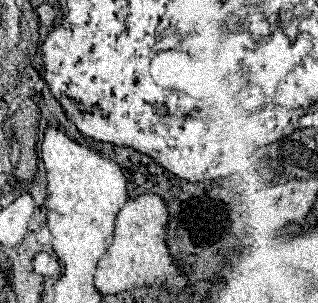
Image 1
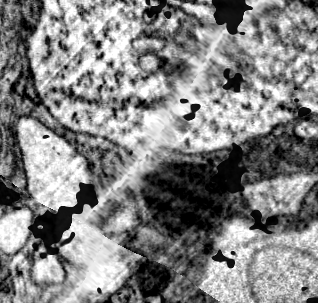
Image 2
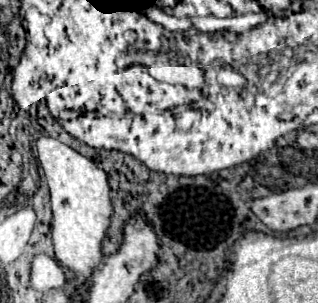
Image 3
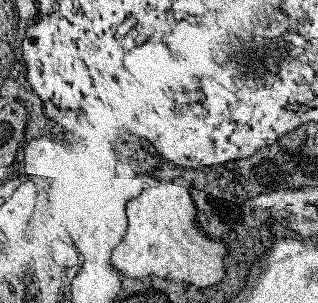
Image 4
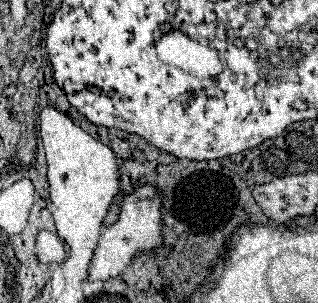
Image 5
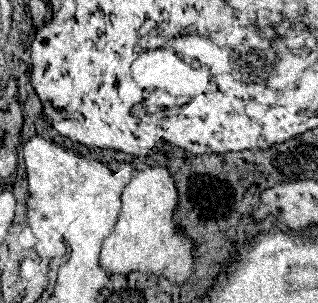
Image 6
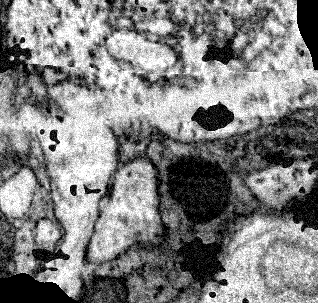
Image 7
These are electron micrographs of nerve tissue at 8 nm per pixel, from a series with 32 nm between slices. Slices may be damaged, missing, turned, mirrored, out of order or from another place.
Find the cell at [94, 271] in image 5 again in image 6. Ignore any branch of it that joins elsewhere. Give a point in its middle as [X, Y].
[146, 235]

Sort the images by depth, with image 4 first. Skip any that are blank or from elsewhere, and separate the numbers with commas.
4, 6, 1, 7, 5, 3, 2

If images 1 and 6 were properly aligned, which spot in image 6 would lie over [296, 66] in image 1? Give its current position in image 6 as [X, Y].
[307, 74]

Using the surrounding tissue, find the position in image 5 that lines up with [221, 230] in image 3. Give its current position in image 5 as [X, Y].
[223, 216]

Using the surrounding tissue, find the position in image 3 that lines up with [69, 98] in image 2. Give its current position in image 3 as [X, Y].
[84, 115]

